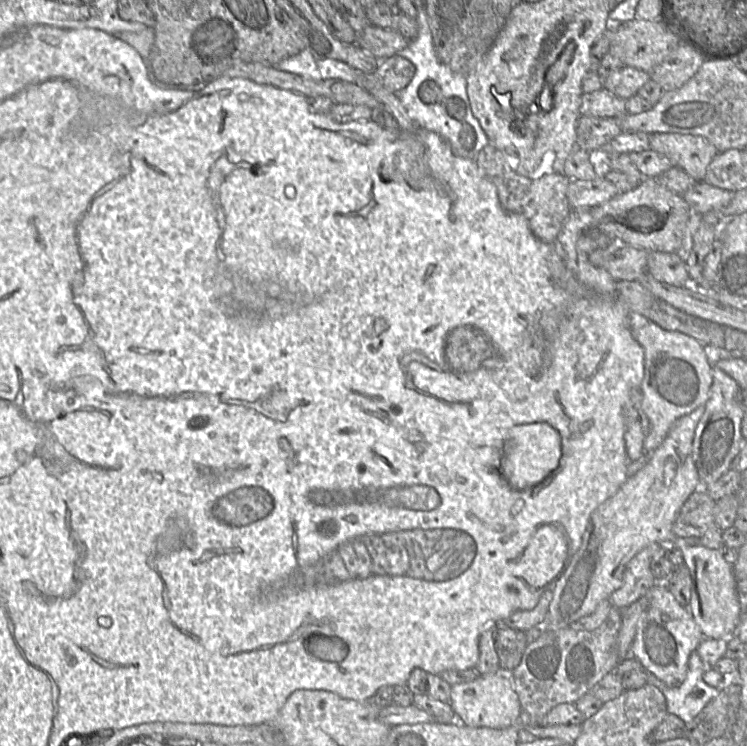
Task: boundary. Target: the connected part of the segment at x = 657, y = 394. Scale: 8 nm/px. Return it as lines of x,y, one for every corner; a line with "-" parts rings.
631,315
632,333
644,348
644,378
641,383
641,408
649,420
649,430
644,439
644,454
650,455
667,437
673,423
690,414
708,400
713,382
713,357
711,351
696,339
676,331
667,331
646,317

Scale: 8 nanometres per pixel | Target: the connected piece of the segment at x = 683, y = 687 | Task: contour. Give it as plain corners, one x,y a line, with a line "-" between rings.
695,651
690,655
688,672
678,687
669,687
652,673
646,671
648,684
657,687
665,696
667,712
691,723
707,703
716,697
720,689
707,685
703,680
705,664

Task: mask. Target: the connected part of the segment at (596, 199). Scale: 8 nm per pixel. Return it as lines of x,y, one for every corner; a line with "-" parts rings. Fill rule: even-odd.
604,175
593,180
571,180
567,198
572,209
593,209
619,194
617,187

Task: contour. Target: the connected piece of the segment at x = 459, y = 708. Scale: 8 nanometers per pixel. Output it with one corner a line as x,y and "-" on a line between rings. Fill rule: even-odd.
499,671
479,675
470,682
451,686
450,705
455,713
455,720
468,727
488,727
501,729
519,723
521,705
508,674

